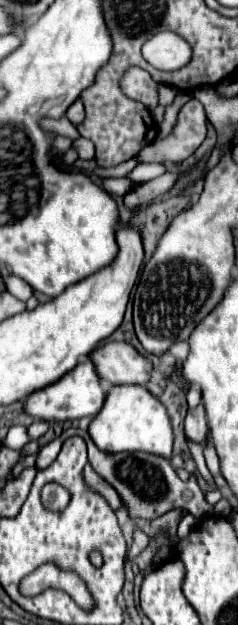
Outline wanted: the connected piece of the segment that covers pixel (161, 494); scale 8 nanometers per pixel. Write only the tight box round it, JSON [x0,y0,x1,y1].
[36,428,212,520]

